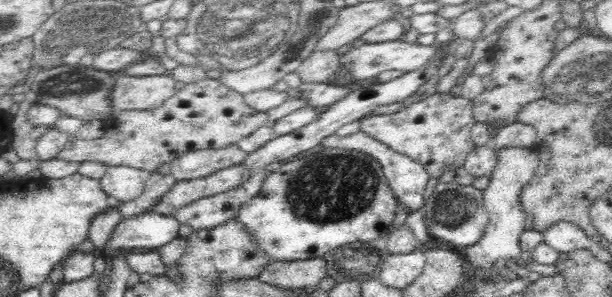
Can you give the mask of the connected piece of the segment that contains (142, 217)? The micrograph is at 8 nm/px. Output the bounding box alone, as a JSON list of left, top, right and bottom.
[103,210,180,256]

